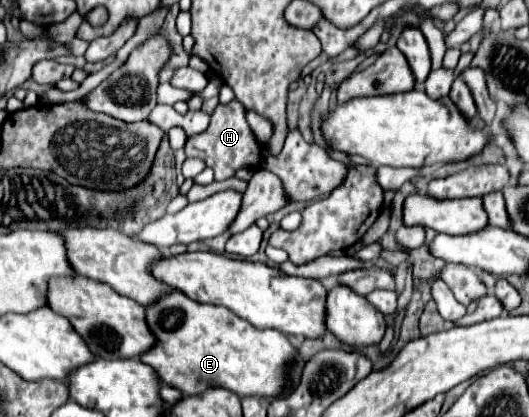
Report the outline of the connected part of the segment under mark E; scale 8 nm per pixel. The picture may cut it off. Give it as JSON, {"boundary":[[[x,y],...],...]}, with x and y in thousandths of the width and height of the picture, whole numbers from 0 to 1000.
{"boundary":[[[342,698],[308,712],[274,746],[285,794],[301,803],[301,832],[270,851],[267,866],[293,880],[304,914],[346,938],[346,947],[418,928],[452,952],[527,952],[550,933],[546,890],[565,847],[535,799],[482,789],[429,736],[372,727]]]}

